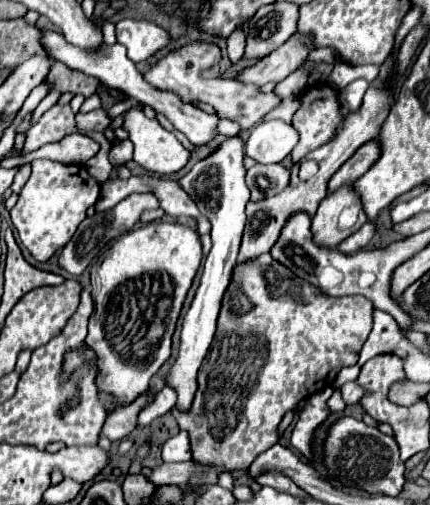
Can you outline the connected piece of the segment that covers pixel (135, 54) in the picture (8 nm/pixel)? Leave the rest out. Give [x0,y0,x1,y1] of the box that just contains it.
[117,19,169,61]

